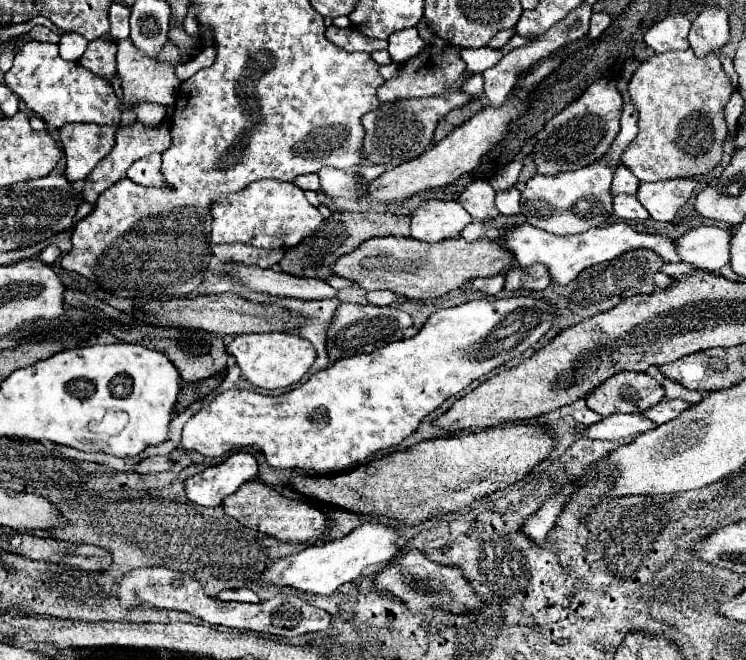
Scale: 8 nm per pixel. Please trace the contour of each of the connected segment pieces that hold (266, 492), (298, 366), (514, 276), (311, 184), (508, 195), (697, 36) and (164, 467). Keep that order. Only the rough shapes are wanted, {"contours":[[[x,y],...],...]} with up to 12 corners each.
{"contours":[[[261,481],[241,485],[223,509],[283,541],[317,539],[327,517]],[[287,331],[237,335],[227,351],[253,387],[297,383],[313,345]],[[543,265],[515,267],[505,275],[505,291],[543,291]],[[299,175],[293,183],[301,189],[319,191],[317,175]],[[519,189],[497,193],[495,205],[501,213],[519,213]],[[707,5],[689,31],[697,55],[719,51],[729,39],[729,15]],[[149,457],[137,465],[137,473],[169,471],[169,457]]]}

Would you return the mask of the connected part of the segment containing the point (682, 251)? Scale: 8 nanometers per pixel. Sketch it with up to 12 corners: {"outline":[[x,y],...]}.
{"outline":[[701,225],[679,237],[683,263],[713,273],[729,263],[729,229]]}

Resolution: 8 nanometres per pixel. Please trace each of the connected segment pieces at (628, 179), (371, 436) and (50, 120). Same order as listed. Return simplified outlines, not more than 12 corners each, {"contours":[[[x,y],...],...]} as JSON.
{"contours":[[[621,163],[611,193],[637,195],[639,179]],[[543,299],[469,301],[285,395],[225,391],[181,449],[345,471],[535,345]],[[25,41],[5,85],[43,119],[117,123],[113,85]]]}

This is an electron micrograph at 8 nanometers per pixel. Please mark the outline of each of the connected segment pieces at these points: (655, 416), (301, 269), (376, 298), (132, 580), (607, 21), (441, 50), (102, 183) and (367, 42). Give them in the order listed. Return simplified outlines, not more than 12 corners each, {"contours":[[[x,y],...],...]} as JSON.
{"contours":[[[681,399],[659,401],[643,411],[661,425],[675,419],[689,403]],[[333,213],[289,247],[279,269],[329,279],[367,239],[409,237],[409,217]],[[369,291],[369,303],[395,305],[399,295],[389,291]],[[169,567],[129,571],[123,609],[179,609],[209,625],[297,637],[331,627],[327,611],[279,593],[259,603],[205,595]],[[593,13],[589,39],[597,39],[613,23],[610,15]],[[417,25],[427,47],[389,79],[381,101],[459,89],[459,49]],[[169,125],[119,129],[113,151],[83,179],[83,201],[127,175],[131,163],[171,145]],[[327,27],[327,39],[345,51],[373,53],[387,41],[359,29]]]}

